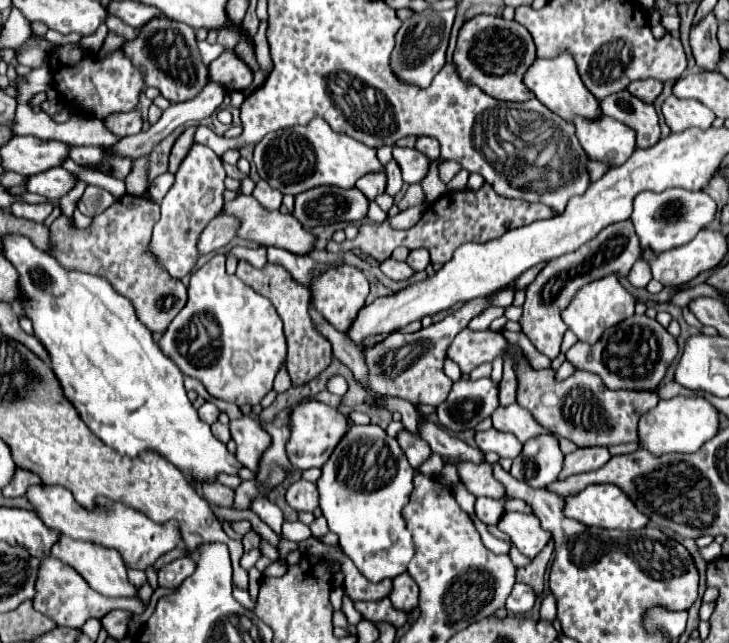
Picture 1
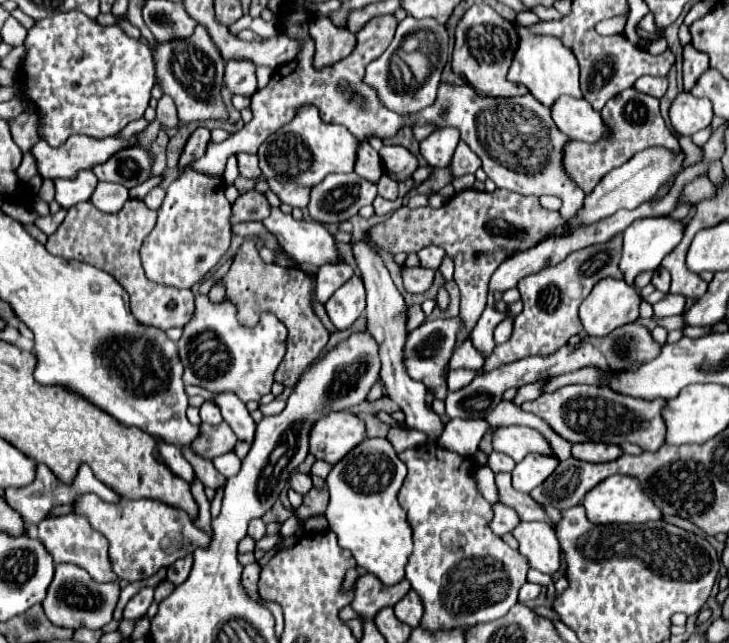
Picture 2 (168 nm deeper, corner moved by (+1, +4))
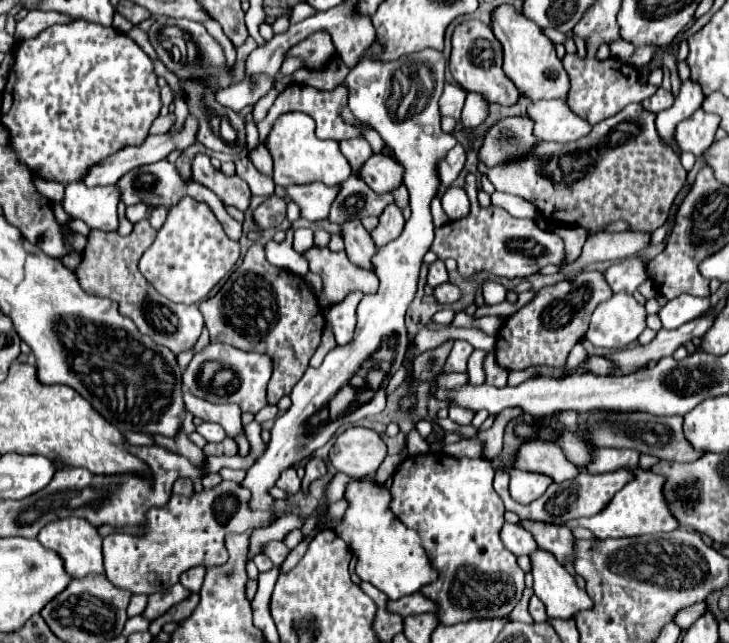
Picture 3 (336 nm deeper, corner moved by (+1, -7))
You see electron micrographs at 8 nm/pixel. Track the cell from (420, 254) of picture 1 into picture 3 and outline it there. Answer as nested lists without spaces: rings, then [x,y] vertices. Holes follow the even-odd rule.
[[[435,261],[429,265],[429,273],[427,273],[427,283],[431,287],[437,287],[441,283],[445,283],[449,277],[447,277],[447,269],[445,269],[445,263],[443,261]]]

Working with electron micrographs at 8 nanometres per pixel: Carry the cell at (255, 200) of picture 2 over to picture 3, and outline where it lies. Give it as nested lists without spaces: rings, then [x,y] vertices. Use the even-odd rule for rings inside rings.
[[[271,195],[257,209],[253,209],[253,221],[259,229],[273,229],[285,219],[285,199]]]

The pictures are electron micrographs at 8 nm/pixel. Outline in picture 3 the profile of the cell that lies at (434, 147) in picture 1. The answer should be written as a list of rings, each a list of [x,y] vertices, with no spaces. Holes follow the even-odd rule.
[[[457,143],[457,147],[453,147],[449,151],[449,155],[445,155],[445,159],[441,159],[441,167],[437,167],[437,175],[441,179],[441,185],[449,187],[457,179],[463,165],[465,165],[465,149],[461,143]]]

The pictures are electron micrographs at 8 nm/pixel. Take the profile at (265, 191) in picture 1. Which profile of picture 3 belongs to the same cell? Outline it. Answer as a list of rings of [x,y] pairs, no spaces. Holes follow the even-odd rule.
[[[311,183],[311,185],[293,185],[285,187],[285,193],[291,201],[295,201],[301,209],[301,217],[307,221],[325,219],[329,215],[329,207],[337,195],[339,187],[327,187],[323,183]]]

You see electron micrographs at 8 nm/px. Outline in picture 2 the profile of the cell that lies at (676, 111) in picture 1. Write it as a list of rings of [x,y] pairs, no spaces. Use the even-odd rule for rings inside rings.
[[[681,92],[669,108],[671,126],[681,136],[693,136],[695,132],[707,128],[711,124],[711,118],[711,102],[705,98],[695,98],[687,92]]]

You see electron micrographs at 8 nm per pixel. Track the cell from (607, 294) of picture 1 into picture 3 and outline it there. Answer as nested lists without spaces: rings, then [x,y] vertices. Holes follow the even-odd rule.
[[[615,293],[609,301],[599,303],[591,315],[587,339],[595,347],[621,349],[633,343],[645,325],[645,307],[629,293]]]

